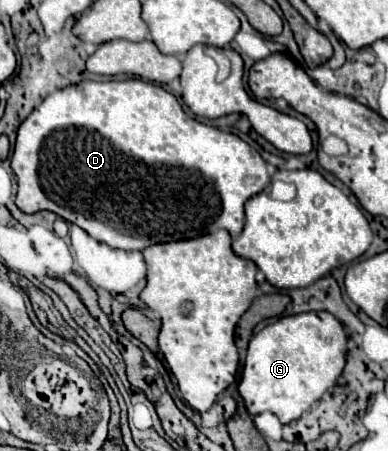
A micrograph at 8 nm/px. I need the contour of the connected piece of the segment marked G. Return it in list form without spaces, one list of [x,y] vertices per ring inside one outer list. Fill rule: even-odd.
[[[298,313],[280,317],[278,321],[266,325],[262,331],[258,331],[248,345],[248,355],[244,361],[242,379],[238,385],[238,391],[246,403],[246,409],[252,415],[258,415],[262,411],[274,413],[282,423],[290,423],[298,419],[306,409],[310,409],[332,385],[336,385],[338,377],[342,375],[342,369],[346,365],[346,331],[332,313]]]

